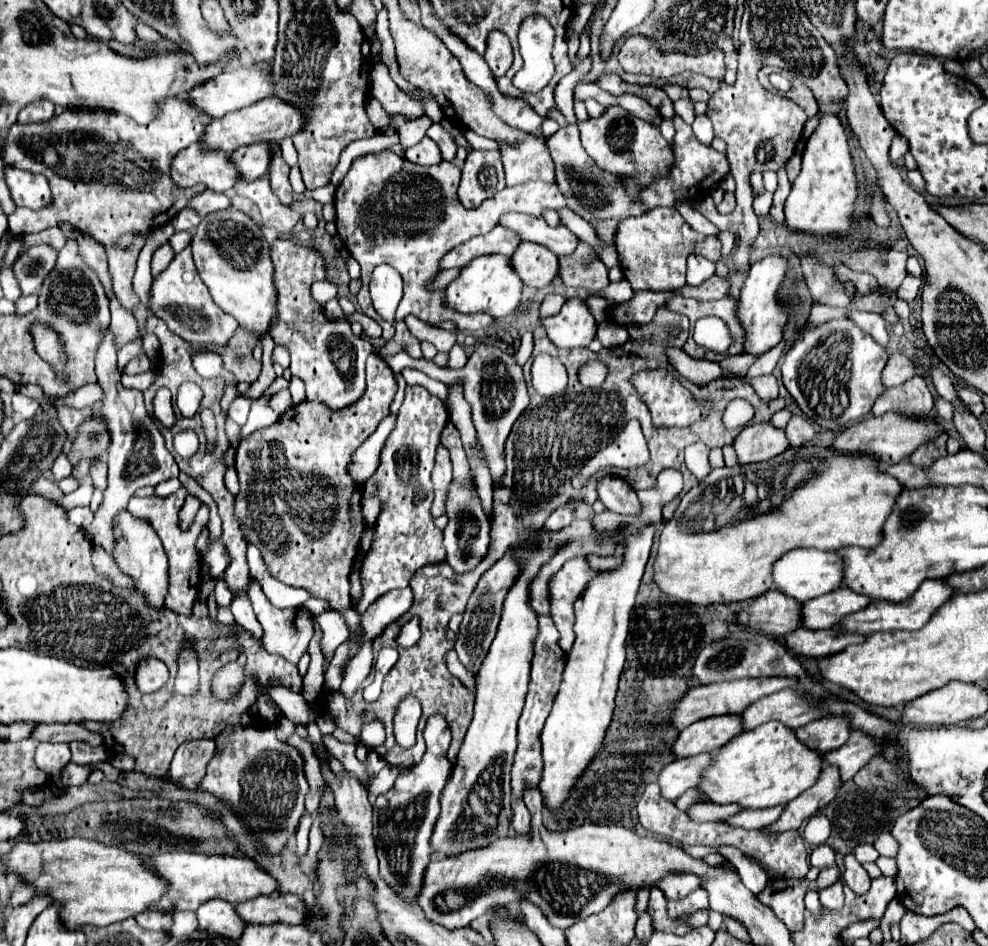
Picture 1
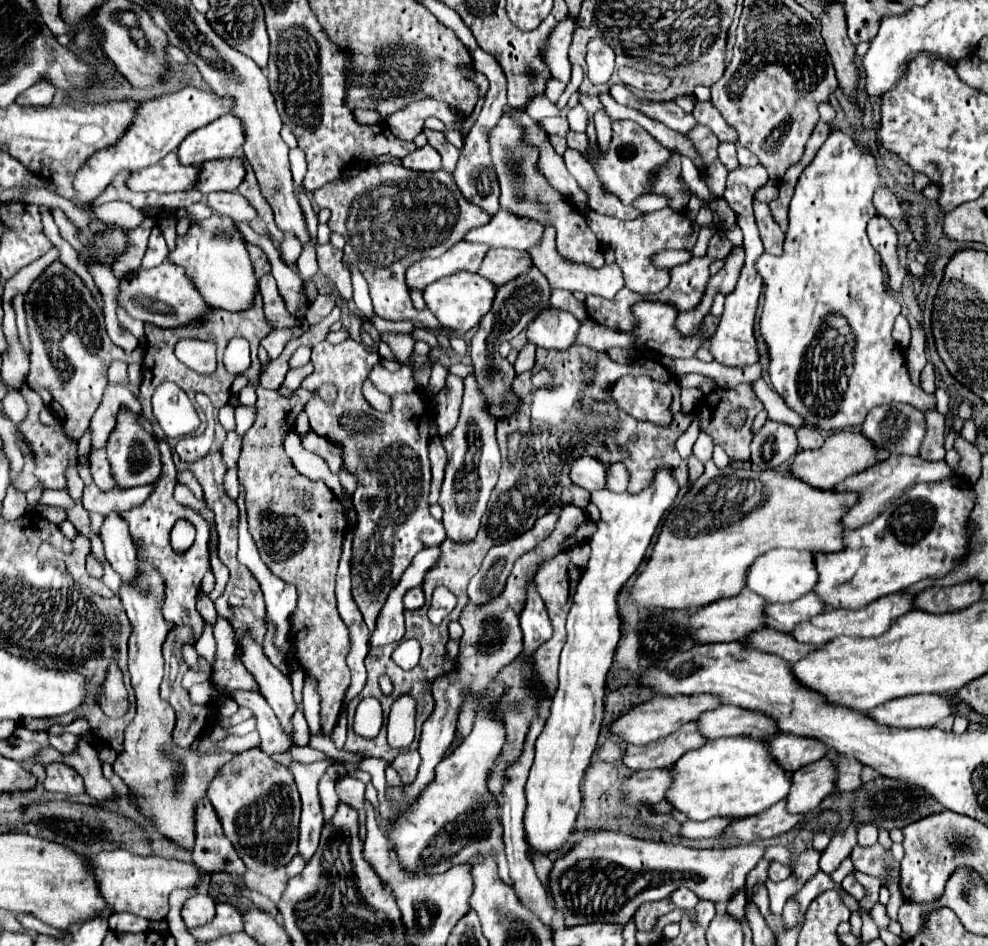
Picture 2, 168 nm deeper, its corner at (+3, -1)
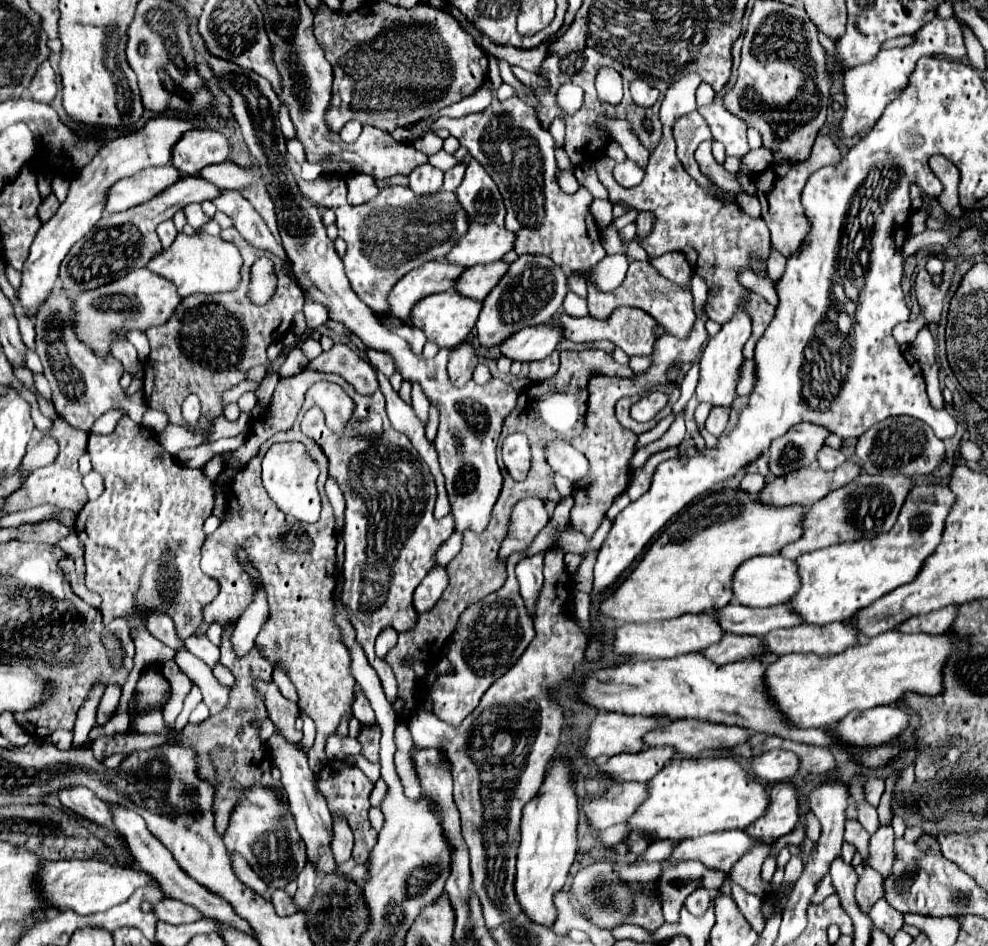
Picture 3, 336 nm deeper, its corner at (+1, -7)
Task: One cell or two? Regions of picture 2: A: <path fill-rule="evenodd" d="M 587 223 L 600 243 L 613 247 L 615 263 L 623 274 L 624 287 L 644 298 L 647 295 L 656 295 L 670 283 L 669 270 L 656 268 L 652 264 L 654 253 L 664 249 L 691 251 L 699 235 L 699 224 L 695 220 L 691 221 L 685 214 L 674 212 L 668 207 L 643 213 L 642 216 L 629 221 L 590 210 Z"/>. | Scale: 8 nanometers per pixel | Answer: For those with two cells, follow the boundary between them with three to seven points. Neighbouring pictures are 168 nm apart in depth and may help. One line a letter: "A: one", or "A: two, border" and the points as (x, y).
A: one

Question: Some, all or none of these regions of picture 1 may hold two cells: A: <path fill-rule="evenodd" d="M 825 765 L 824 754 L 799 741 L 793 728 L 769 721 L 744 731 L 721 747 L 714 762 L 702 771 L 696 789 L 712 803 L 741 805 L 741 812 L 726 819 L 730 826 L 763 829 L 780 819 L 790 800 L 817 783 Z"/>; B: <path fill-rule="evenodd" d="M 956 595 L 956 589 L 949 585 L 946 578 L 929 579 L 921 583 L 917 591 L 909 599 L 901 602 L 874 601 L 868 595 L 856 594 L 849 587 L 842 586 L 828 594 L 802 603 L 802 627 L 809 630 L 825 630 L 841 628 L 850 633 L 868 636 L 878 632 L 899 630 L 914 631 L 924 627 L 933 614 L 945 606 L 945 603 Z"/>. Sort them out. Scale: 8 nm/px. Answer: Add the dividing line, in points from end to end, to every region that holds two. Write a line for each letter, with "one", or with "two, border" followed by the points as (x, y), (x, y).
A: two, border (785, 804), (776, 804), (763, 808), (743, 808)
B: two, border (872, 602), (855, 613), (848, 614), (838, 626)

